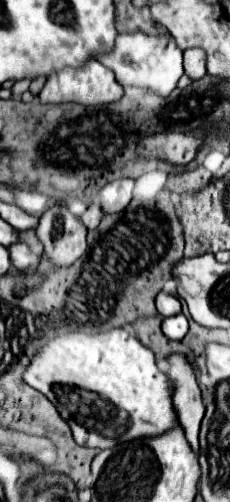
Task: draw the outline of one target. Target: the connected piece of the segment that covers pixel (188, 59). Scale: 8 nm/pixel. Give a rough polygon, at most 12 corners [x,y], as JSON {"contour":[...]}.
{"contour":[[202,48],[184,50],[184,72],[192,80],[206,76]]}

